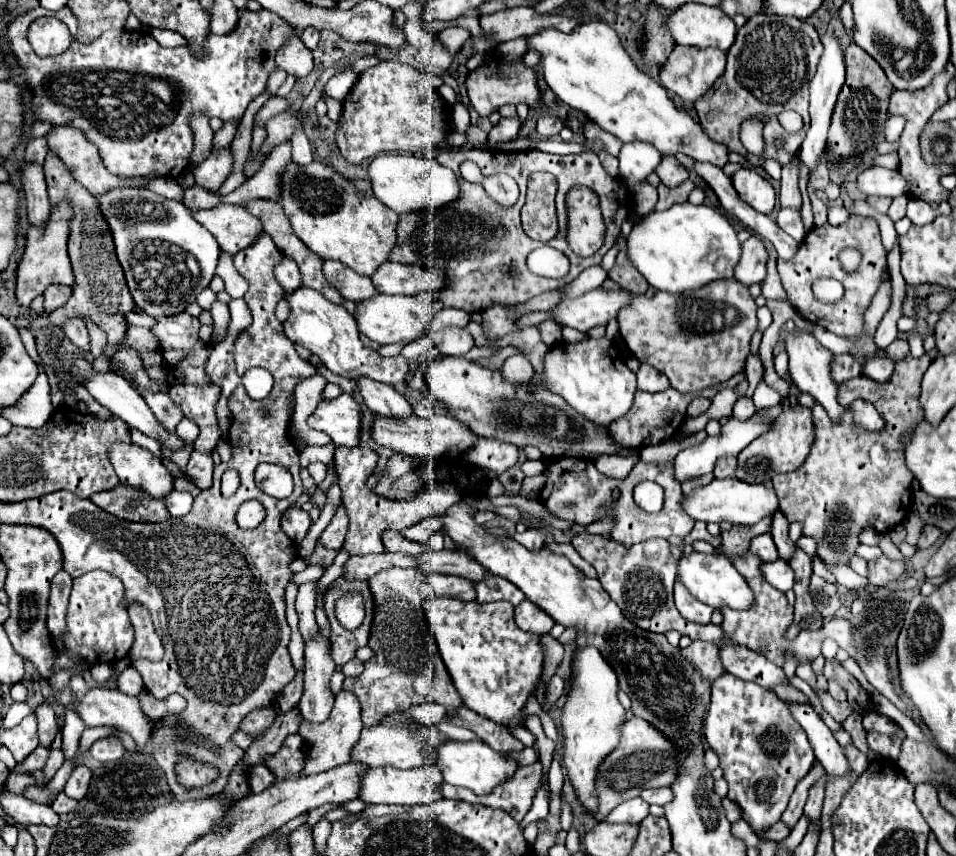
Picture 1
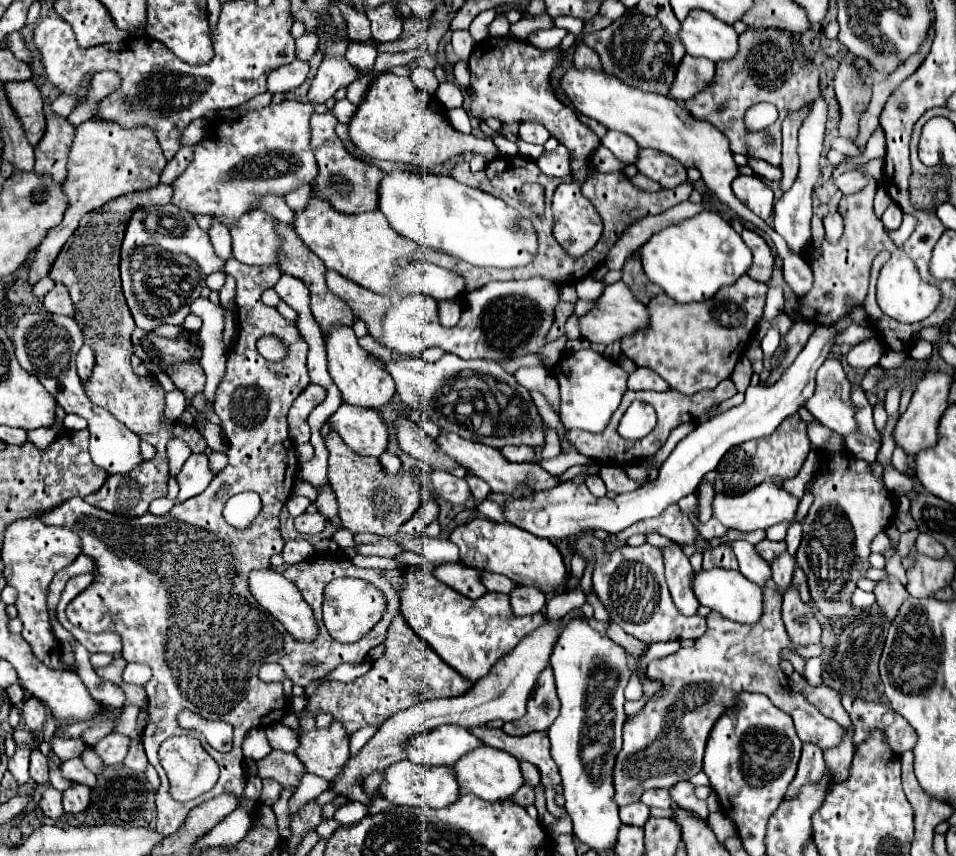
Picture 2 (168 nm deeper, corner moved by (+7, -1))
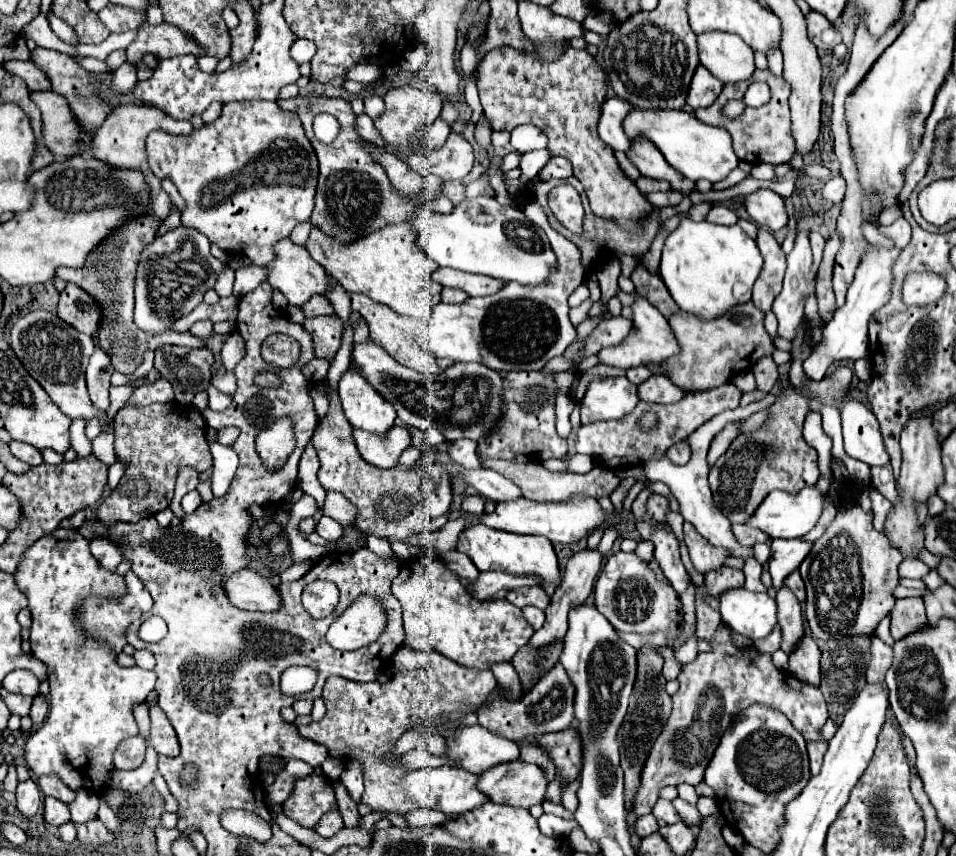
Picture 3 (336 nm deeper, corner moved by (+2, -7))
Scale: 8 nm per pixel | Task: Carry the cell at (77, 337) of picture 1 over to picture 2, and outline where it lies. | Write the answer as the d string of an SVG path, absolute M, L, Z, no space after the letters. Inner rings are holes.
M82 345L82 349L78 351L76 355L76 365L78 365L78 375L82 381L88 379L88 375L92 373L92 367L94 367L94 353L88 345Z

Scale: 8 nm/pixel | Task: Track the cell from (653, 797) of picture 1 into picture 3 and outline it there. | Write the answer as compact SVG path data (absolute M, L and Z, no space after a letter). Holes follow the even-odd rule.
M659 799L655 809L653 809L653 815L659 819L659 821L665 821L665 823L679 823L681 817L677 815L675 807L671 805L671 801L665 801L665 799Z

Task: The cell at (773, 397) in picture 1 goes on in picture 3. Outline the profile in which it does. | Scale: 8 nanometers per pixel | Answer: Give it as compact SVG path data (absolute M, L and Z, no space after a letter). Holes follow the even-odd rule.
M801 229L801 231L797 231L793 251L787 255L783 291L777 295L777 299L773 303L773 313L777 315L777 321L779 321L779 335L785 339L795 339L797 331L805 325L805 313L803 313L805 301L815 291L815 277L811 277L811 267L813 267L813 255L811 255L811 245L809 245L809 231Z

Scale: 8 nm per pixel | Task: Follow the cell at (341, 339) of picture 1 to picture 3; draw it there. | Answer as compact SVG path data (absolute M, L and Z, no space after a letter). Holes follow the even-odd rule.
M347 369L339 379L339 397L345 417L355 429L385 437L395 425L395 409L375 389L361 379L355 369Z

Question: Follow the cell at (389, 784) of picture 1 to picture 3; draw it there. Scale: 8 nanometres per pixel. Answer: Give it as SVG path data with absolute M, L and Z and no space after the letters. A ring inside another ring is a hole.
M461 767L415 769L415 771L407 773L407 777L403 781L403 789L405 789L407 797L411 797L415 803L419 803L419 807L437 809L447 815L461 815L461 813L473 811L489 801L489 797L477 789L477 781L479 781L479 775L473 775Z

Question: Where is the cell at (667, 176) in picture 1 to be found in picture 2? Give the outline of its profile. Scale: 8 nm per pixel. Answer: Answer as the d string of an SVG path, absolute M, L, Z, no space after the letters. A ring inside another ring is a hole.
M642 149L636 167L642 175L654 179L662 187L676 187L686 181L686 167L680 161L656 149Z

